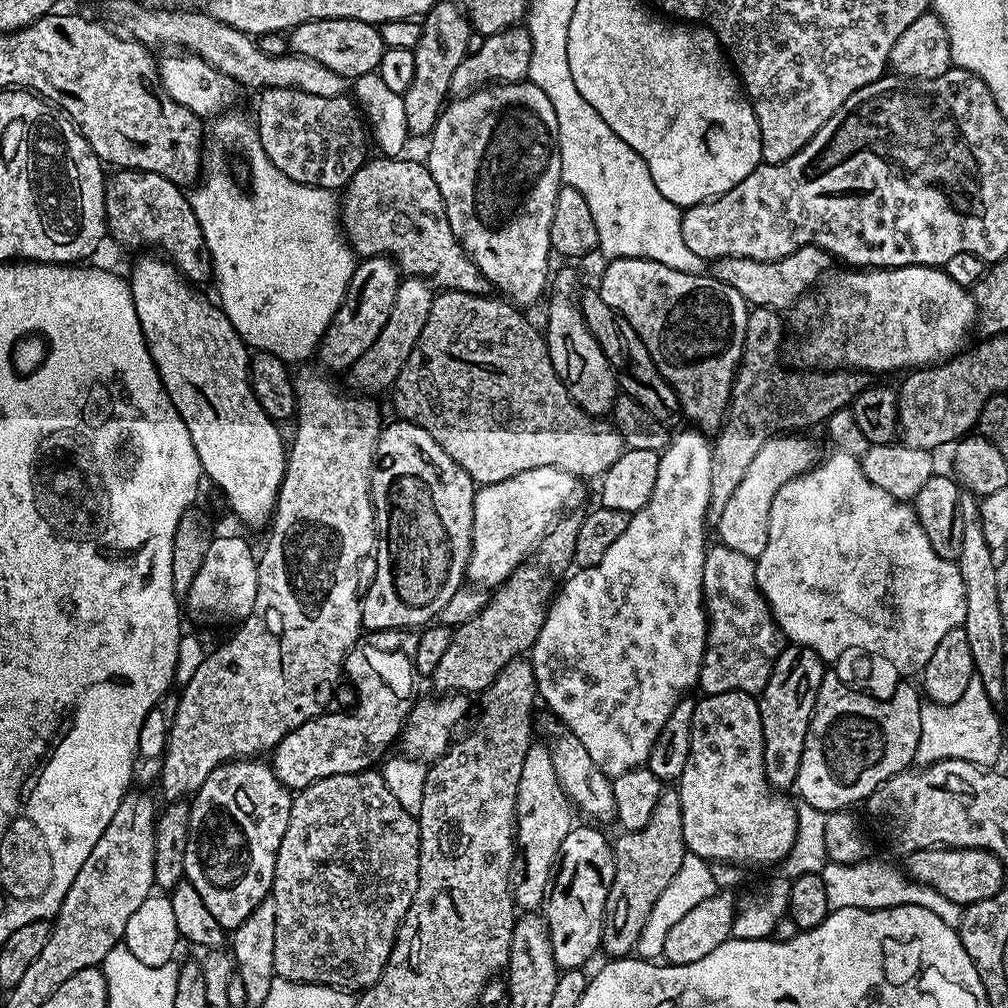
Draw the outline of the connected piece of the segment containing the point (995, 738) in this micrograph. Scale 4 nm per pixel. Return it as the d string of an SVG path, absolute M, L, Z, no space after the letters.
M972 679L958 702L935 705L936 712L921 711L920 737L915 763L920 766L937 764L940 760L965 760L971 764L992 766L1000 756L1004 736L1000 733L1000 720L996 717L997 705L986 694L982 682Z

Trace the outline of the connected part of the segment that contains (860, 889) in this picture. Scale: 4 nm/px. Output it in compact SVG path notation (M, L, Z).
M865 858L856 864L834 864L828 862L821 869L820 877L826 885L826 902L829 909L838 908L893 908L894 906L922 906L930 914L938 914L946 926L959 929L962 915L961 905L950 902L950 898L930 890L930 886L912 880L907 872L892 864L879 864L873 858Z

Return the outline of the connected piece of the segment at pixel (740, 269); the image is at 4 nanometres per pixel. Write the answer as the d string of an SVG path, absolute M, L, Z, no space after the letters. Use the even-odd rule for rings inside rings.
M806 246L794 250L794 254L788 254L786 258L777 260L718 260L711 265L710 272L716 279L726 282L726 286L734 286L734 290L738 290L738 294L742 294L742 298L747 300L749 305L785 310L784 308L790 307L792 303L795 305L803 301L806 294L817 287L815 284L827 270L828 263L830 257L827 252L814 246Z

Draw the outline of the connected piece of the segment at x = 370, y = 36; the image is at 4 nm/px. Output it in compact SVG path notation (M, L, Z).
M346 18L302 22L302 26L292 29L290 33L290 48L295 55L312 58L314 62L328 66L330 70L334 70L334 74L345 78L377 71L385 49L377 25Z

